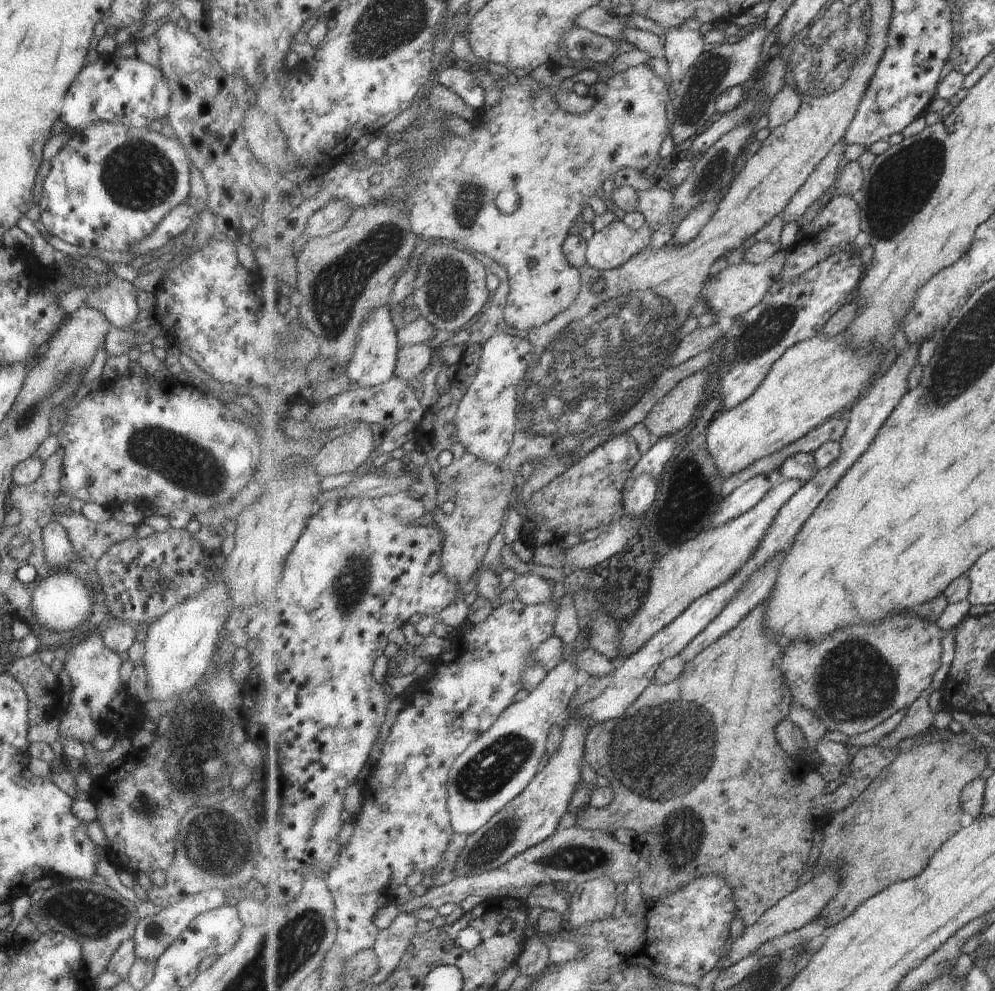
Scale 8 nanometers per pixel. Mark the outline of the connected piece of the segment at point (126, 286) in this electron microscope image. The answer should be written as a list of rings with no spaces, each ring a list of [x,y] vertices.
[[[111,273],[106,287],[95,288],[82,304],[85,303],[88,307],[99,311],[115,328],[128,330],[138,313],[135,290],[129,281]]]

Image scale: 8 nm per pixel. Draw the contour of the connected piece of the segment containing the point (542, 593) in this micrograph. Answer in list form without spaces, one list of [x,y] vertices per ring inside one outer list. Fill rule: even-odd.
[[[531,573],[516,574],[513,580],[513,588],[517,592],[517,599],[523,601],[525,606],[537,606],[541,603],[551,602],[553,594],[556,594],[553,587],[549,586],[547,579]]]

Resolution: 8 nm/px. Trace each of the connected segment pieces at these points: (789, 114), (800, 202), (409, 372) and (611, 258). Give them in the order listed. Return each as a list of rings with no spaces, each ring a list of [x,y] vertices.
[[[785,85],[783,90],[774,96],[767,117],[769,129],[776,129],[791,122],[799,112],[802,105],[801,93]]]
[[[844,138],[833,147],[833,150],[817,165],[813,174],[809,176],[804,186],[800,188],[795,196],[789,201],[783,211],[783,220],[787,222],[797,222],[800,216],[817,200],[825,196],[825,192],[835,184],[838,179],[837,168],[839,168],[840,158],[848,141]]]
[[[427,343],[400,348],[395,374],[404,381],[421,374],[429,364],[436,360]]]
[[[615,220],[607,228],[595,232],[590,238],[586,252],[588,263],[600,271],[619,268],[650,245],[649,238],[653,233],[654,230],[650,230],[649,223],[645,223],[640,229],[632,229],[625,222]]]

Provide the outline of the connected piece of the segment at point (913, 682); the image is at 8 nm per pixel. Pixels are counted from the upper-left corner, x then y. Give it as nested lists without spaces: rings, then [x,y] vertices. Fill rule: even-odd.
[[[914,610],[905,611],[873,626],[853,626],[845,632],[837,632],[837,636],[824,639],[825,644],[812,639],[791,642],[782,656],[786,667],[782,672],[791,689],[793,703],[814,710],[828,731],[854,737],[885,722],[897,710],[909,708],[921,692],[933,684],[933,674],[941,666],[941,640],[942,630],[937,623],[917,617]]]

